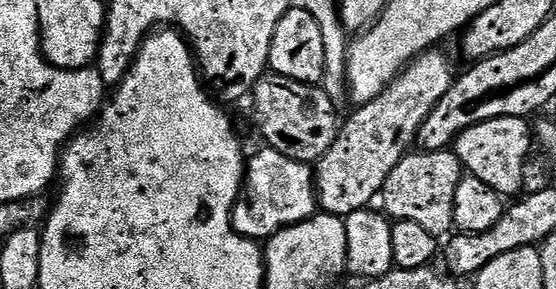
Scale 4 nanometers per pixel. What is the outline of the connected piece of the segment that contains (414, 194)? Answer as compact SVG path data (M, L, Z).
M416 150L401 156L394 170L390 170L384 188L380 191L379 199L384 200L383 211L393 221L415 222L425 230L430 230L432 236L444 238L453 231L456 222L454 194L458 194L461 179L462 165L455 151Z

